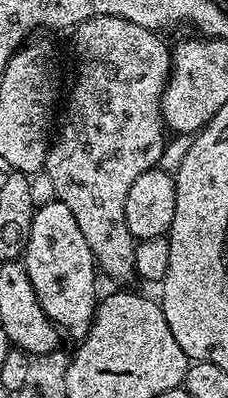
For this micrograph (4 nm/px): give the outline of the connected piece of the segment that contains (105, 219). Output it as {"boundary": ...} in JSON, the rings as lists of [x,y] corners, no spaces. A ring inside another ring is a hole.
{"boundary":[[[118,16],[88,18],[71,31],[72,58],[76,61],[76,83],[68,94],[68,107],[60,122],[60,131],[55,131],[54,141],[49,145],[44,161],[43,173],[48,174],[55,197],[78,220],[86,244],[90,244],[92,255],[101,275],[108,278],[132,278],[134,274],[134,252],[136,242],[130,228],[126,228],[126,196],[130,184],[142,176],[142,172],[159,167],[160,157],[166,145],[166,127],[160,111],[164,85],[172,71],[172,52],[155,30],[142,28]]]}

